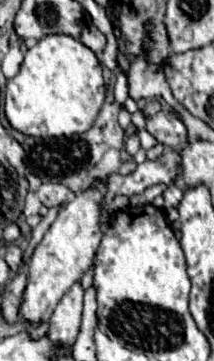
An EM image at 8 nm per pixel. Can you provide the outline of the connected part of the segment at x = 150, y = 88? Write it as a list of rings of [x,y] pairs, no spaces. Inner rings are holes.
[[[140,55],[132,61],[126,77],[128,77],[128,95],[134,101],[140,101],[140,99],[148,101],[148,99],[162,97],[166,103],[170,103],[174,99],[166,79],[164,79],[162,67],[150,65],[144,55]]]

